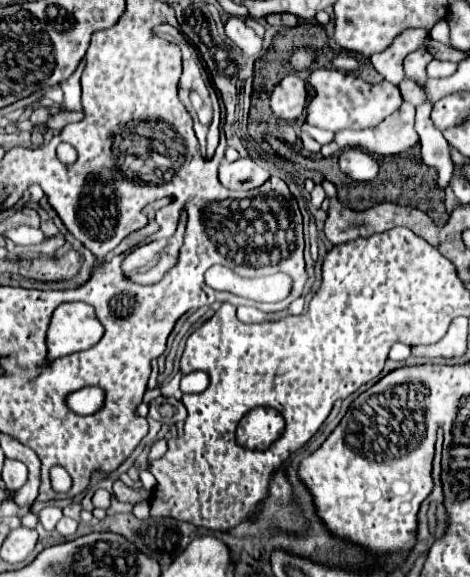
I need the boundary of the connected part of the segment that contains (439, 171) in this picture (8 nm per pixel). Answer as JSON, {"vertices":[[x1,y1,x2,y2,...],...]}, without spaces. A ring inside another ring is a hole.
{"vertices":[[424,102,416,108,416,132,420,136,422,146,422,162,436,170,436,186,440,190,446,190,452,180,454,164,450,158,450,146,446,144,446,138,440,130,434,128,430,120,432,104]]}

